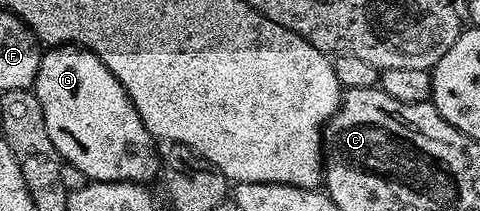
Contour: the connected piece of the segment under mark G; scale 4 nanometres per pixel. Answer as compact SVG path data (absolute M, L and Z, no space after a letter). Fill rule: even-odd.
M77 45L51 46L43 54L32 90L40 101L40 109L44 109L44 125L48 125L48 137L52 137L56 153L60 153L63 161L76 165L87 180L146 185L151 182L149 179L159 178L160 151L154 136L148 133L144 121L140 121L140 113L136 113L136 105L132 105L124 85L120 85L112 69L108 69L96 53Z

